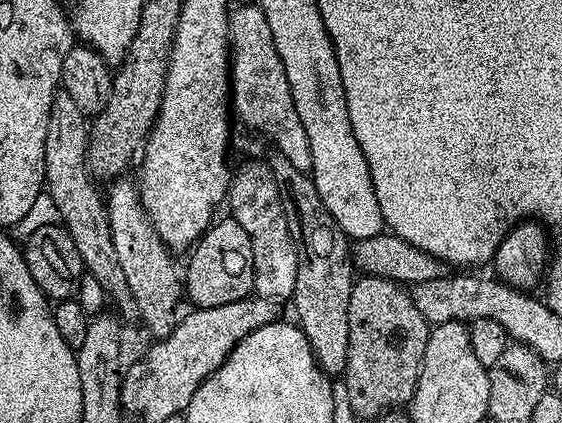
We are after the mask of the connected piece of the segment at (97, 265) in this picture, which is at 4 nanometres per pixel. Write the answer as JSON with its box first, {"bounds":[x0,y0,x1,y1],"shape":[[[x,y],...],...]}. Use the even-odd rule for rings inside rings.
{"bounds":[44,91,140,325],"shape":[[[59,91],[55,97],[48,120],[48,134],[44,142],[45,189],[52,202],[56,203],[59,219],[80,253],[85,273],[98,280],[105,297],[113,302],[119,319],[127,325],[140,322],[138,302],[130,292],[124,271],[118,263],[107,205],[103,195],[98,194],[97,185],[91,180],[86,169],[86,148],[89,144],[87,117],[79,110],[67,92]]]}

